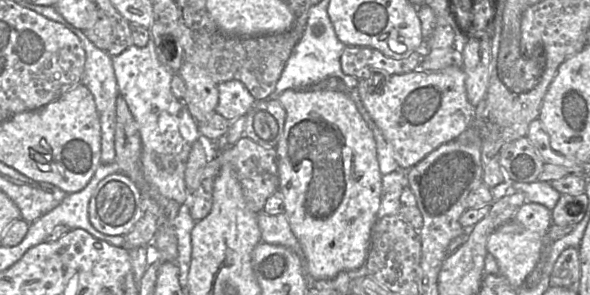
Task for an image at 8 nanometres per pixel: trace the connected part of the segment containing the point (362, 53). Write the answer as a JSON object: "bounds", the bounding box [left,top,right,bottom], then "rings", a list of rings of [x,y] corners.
{"bounds":[340,41,430,79],"rings":[[[425,41],[416,50],[406,58],[395,59],[371,47],[346,46],[340,57],[341,70],[345,75],[358,79],[368,78],[375,71],[386,71],[389,74],[408,73],[417,69],[423,56],[430,51]]]}

